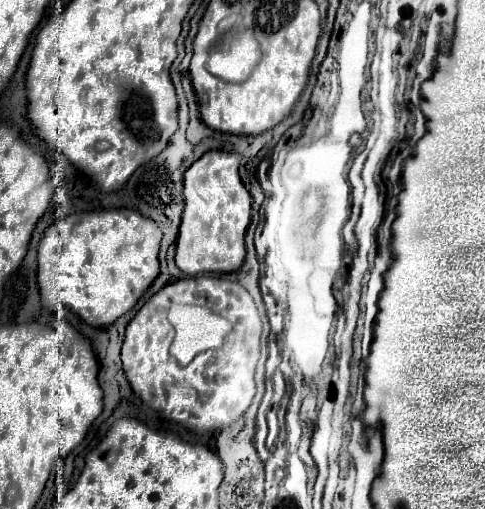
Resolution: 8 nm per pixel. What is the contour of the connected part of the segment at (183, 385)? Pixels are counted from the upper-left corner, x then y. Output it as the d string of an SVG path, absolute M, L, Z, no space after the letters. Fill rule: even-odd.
M205 275L179 279L157 291L129 321L121 349L123 373L133 393L151 409L171 421L181 423L189 431L213 433L231 425L231 421L237 421L255 397L257 389L253 375L259 361L261 331L263 321L257 313L253 297L237 281ZM173 303L205 305L211 311L223 315L233 323L231 337L225 337L225 343L217 351L209 349L197 353L189 365L181 367L177 359L169 355L169 345L175 337L169 323L169 309Z

